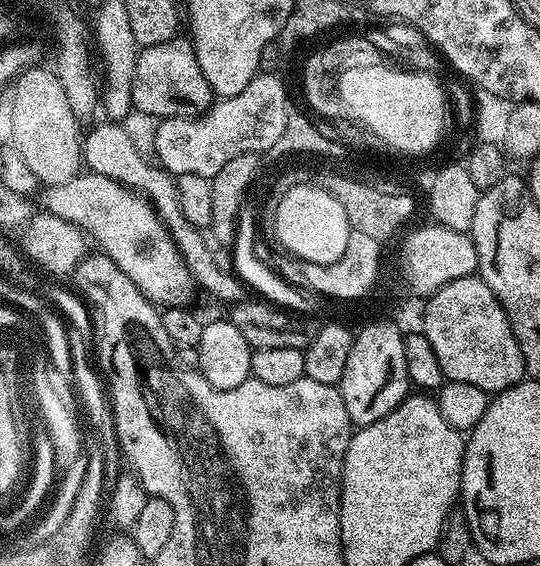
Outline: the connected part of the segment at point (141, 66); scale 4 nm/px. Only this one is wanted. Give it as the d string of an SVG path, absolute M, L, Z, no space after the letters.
M177 34L166 42L139 49L132 100L135 111L145 112L150 118L160 118L160 108L168 108L164 100L196 100L196 104L200 104L203 109L213 103L212 87L208 85L198 66L196 51L187 35Z

